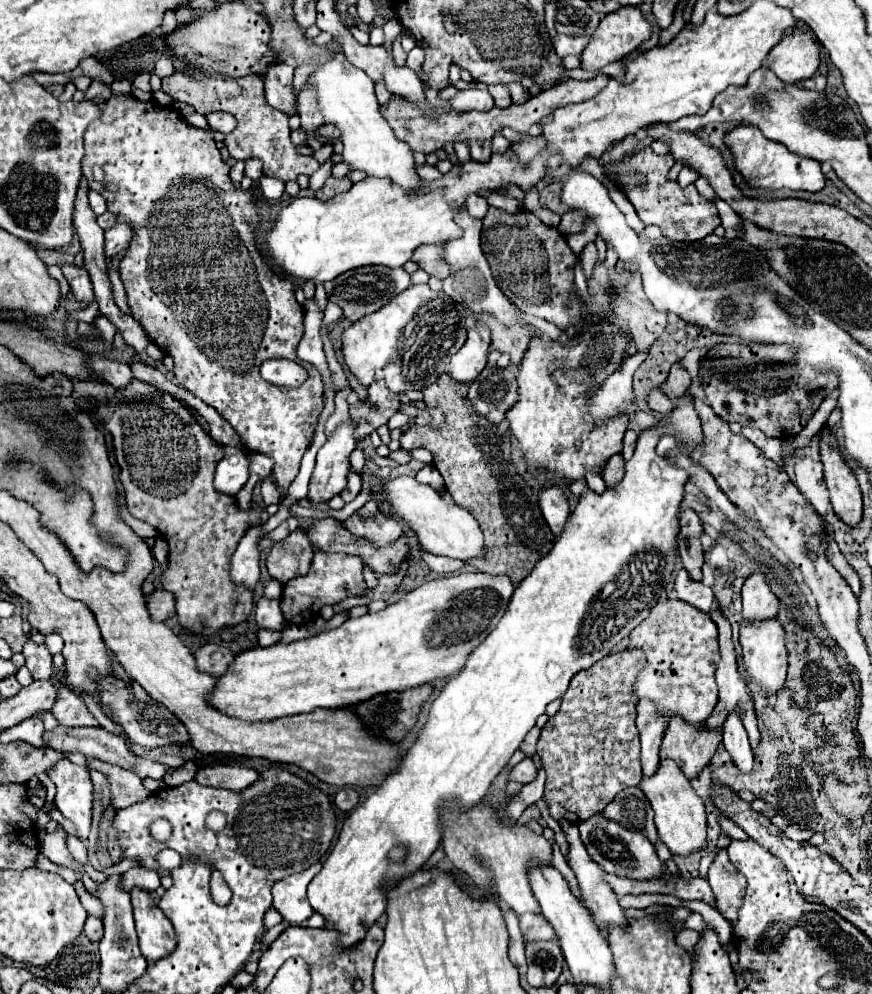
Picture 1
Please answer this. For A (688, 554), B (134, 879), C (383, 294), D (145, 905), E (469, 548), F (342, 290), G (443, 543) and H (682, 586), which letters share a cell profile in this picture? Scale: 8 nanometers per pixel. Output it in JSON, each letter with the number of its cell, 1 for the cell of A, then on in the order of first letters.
{"A":1,"B":2,"C":3,"D":4,"E":5,"F":3,"G":5,"H":6}

